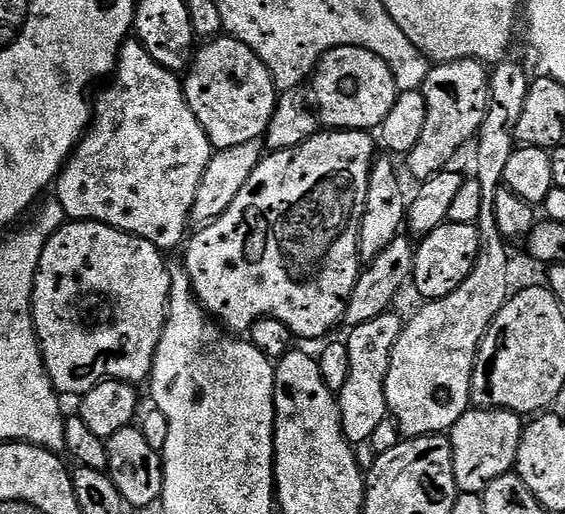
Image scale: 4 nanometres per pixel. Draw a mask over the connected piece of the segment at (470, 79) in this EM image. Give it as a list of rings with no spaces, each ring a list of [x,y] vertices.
[[[474,58],[439,62],[431,65],[421,91],[428,104],[428,116],[424,119],[420,141],[405,159],[411,176],[417,180],[432,178],[447,169],[458,149],[477,135],[486,119],[486,107],[490,104],[490,74],[487,67]]]

